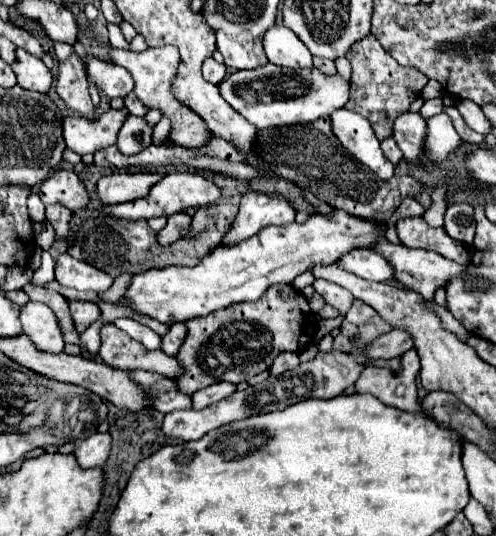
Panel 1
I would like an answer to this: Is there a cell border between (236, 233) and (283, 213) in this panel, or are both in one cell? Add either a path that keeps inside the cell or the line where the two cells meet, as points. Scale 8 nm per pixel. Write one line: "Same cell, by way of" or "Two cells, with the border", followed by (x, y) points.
Same cell, by way of (260, 213)

